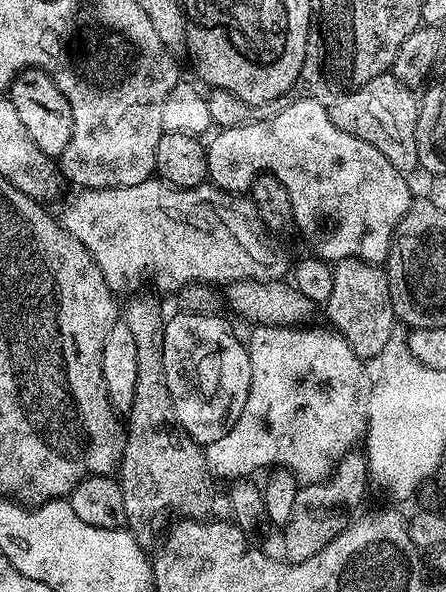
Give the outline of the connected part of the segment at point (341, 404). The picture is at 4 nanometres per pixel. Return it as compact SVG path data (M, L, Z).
M261 325L255 326L251 330L254 332L251 333L250 339L248 338L248 350L250 353L250 364L252 365L252 381L248 389L248 401L244 401L244 413L240 413L236 425L232 425L232 429L228 429L228 433L224 433L224 437L220 437L220 441L212 441L205 444L204 447L206 468L208 468L215 480L226 479L225 481L233 481L243 477L250 477L255 474L253 471L257 469L258 463L270 463L269 465L281 465L289 469L298 478L299 484L321 483L333 475L341 460L357 448L354 447L357 443L359 446L360 440L365 436L366 422L368 421L371 372L363 359L350 348L348 341L342 338L341 335L330 329L327 329L327 331L306 330L310 329L303 329L301 326L263 327Z

